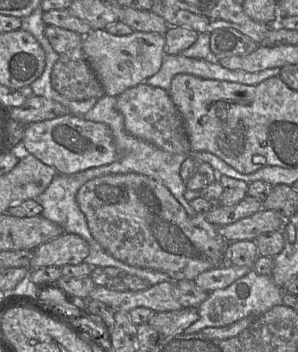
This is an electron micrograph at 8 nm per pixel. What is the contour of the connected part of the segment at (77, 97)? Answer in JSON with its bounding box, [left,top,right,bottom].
[51,46,105,101]

